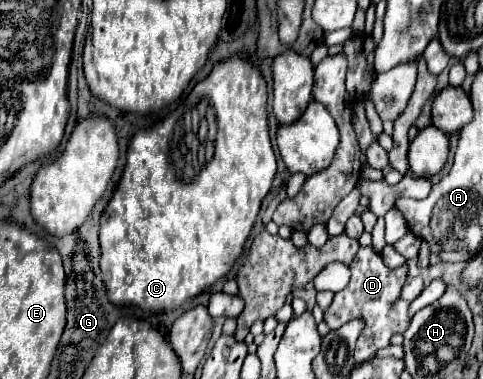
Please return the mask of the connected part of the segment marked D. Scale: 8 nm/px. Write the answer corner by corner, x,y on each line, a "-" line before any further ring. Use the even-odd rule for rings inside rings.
362,247
362,249
358,249
354,261
350,263
350,271
352,271
352,279
350,279
348,287
334,293
334,301
326,309
324,321
328,323
328,327
336,327
336,325
340,327
352,319
364,321
364,331
358,337
358,343
354,349
356,363
362,363
364,359
374,357
378,349
388,347
390,337
394,333
404,333
410,325
410,315
408,315
410,303
400,301
400,291
402,291
406,275
408,275
408,265
388,269
382,263
380,253
376,253
372,247

